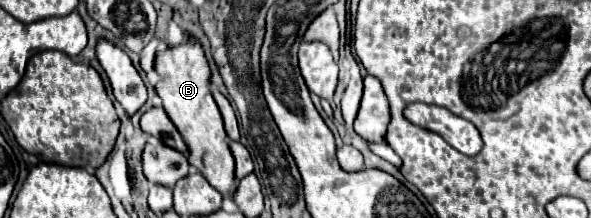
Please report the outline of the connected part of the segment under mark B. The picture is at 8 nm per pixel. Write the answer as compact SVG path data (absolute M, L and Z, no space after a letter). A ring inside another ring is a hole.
M192 36L178 46L168 46L162 52L156 52L154 70L160 80L156 82L156 94L162 98L166 114L172 118L174 126L182 134L190 154L188 160L194 168L198 168L204 178L224 196L234 192L234 158L228 148L228 136L224 132L220 110L210 96L210 66L204 56L204 50L198 40Z

